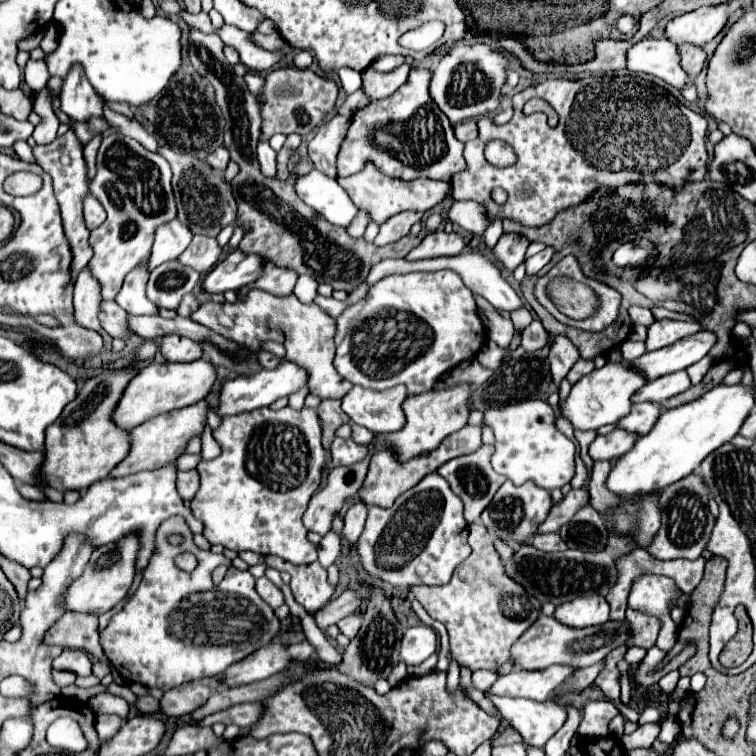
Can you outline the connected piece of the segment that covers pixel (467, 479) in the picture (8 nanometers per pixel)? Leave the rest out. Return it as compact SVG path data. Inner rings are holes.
M481 446L477 452L473 454L465 454L465 456L459 456L459 458L453 458L451 462L443 464L437 472L449 482L451 490L463 500L465 504L465 520L469 524L477 522L477 518L481 516L483 508L493 500L495 492L499 490L499 486L505 482L505 478L501 474L497 474L491 466L491 454L495 452L493 446Z

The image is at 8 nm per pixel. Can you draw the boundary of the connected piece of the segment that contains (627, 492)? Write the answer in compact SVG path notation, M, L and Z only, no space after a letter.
M735 384L735 386L717 386L717 388L709 390L707 394L703 394L699 400L693 400L691 404L683 404L683 406L665 410L659 416L659 420L655 422L655 426L645 436L641 436L629 452L625 452L623 456L617 458L617 462L613 464L613 468L607 476L605 486L617 496L635 496L635 494L663 490L671 482L677 482L677 480L685 478L687 474L691 474L703 462L703 458L707 454L711 454L715 448L723 446L725 442L729 442L739 432L743 420L751 412L751 408L753 408L753 388Z

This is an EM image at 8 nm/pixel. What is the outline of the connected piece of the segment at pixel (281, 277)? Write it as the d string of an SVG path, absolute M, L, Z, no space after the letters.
M265 260L263 262L263 274L261 274L261 278L255 280L255 282L251 282L249 286L243 286L237 292L237 296L245 298L247 292L253 290L253 288L259 288L259 290L265 290L265 292L293 292L295 282L297 282L295 270L291 270L291 268L279 268L273 262Z

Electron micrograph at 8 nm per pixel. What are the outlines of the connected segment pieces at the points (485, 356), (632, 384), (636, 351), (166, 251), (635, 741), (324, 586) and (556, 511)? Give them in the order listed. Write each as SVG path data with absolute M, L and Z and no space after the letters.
M489 340L489 342L485 344L485 348L477 354L477 362L479 362L481 366L485 366L485 368L497 368L497 366L501 364L503 356L505 356L505 350L499 348L499 346L495 346L495 342Z
M605 364L603 368L595 368L593 372L585 374L569 392L569 396L559 404L561 416L571 422L577 430L597 430L605 424L615 424L627 410L631 410L631 396L639 386L647 382L641 374L635 374L635 370L629 370L621 364Z
M625 340L621 344L621 354L623 358L637 358L637 356L643 355L645 352L644 342L631 342L631 340Z
M177 218L173 222L161 224L155 230L155 242L151 252L151 270L163 262L177 260L177 256L189 246L191 232Z
M639 724L639 728L633 734L623 734L619 738L619 742L623 744L625 750L639 748L639 746L647 748L647 746L651 746L657 740L659 732L661 732L661 726L659 724Z
M265 556L265 564L277 570L287 570L291 574L289 588L293 592L293 598L307 612L317 612L333 596L333 586L327 582L327 570L319 562L293 566L279 556Z
M571 490L559 504L555 504L551 508L551 514L539 526L539 532L559 532L559 528L573 518L575 510L579 510L579 506L583 506L587 502L589 502L587 492L583 492L583 490Z

